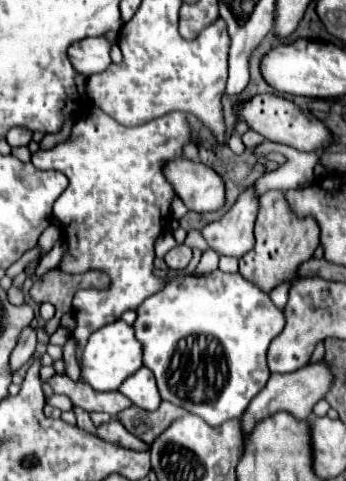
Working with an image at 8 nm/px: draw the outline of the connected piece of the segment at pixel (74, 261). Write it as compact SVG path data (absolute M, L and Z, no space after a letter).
M91 109L83 119L73 125L73 137L67 143L61 143L49 151L37 151L31 157L31 163L37 169L55 169L61 171L69 179L69 187L55 201L53 215L63 225L63 239L69 245L67 255L59 263L59 269L65 273L85 273L91 269L101 269L109 273L111 287L107 291L77 291L73 299L73 315L77 319L77 327L71 333L77 339L77 357L81 357L81 349L89 335L101 329L107 323L117 321L125 311L137 309L147 297L159 293L165 287L165 279L155 277L153 273L153 243L163 233L169 221L169 205L175 195L173 185L169 185L163 169L169 161L183 157L183 147L191 143L191 127L187 121L187 113L173 111L163 117L151 119L137 127L119 125L113 117L103 113L101 109Z

